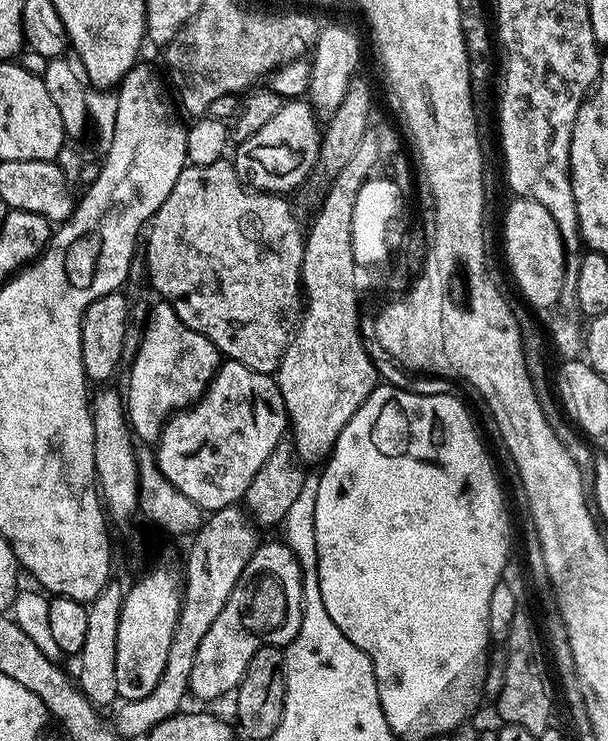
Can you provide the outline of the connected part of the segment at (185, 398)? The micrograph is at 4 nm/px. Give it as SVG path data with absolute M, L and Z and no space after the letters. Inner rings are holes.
M159 303L153 306L148 316L149 324L144 328L136 361L128 372L128 423L135 439L140 442L159 441L164 425L177 412L192 407L204 397L222 363L220 351L214 342L210 342L210 338L190 330L190 326L178 318L171 304Z

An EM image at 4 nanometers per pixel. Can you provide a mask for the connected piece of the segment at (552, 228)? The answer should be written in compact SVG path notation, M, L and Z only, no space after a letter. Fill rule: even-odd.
M523 198L513 199L508 209L503 209L502 225L504 224L504 256L508 259L508 268L520 287L525 301L533 309L555 309L560 302L564 285L564 266L566 253L562 234L550 218L550 210L546 206L538 206L538 202Z

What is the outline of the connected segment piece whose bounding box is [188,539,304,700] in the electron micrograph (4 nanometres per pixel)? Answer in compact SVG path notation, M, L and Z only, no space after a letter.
M276 540L256 547L226 606L222 606L222 614L218 614L214 626L206 630L188 683L193 697L216 700L227 692L228 695L235 693L242 674L246 674L246 666L250 666L250 658L254 658L260 648L286 646L298 634L304 605L300 563L287 544Z

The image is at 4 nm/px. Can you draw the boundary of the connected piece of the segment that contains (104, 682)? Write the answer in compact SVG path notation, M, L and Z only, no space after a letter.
M110 582L98 594L98 598L87 601L87 631L86 640L78 655L80 661L80 678L78 687L92 704L117 703L120 691L118 690L118 626L125 615L124 600L126 604L126 592Z

